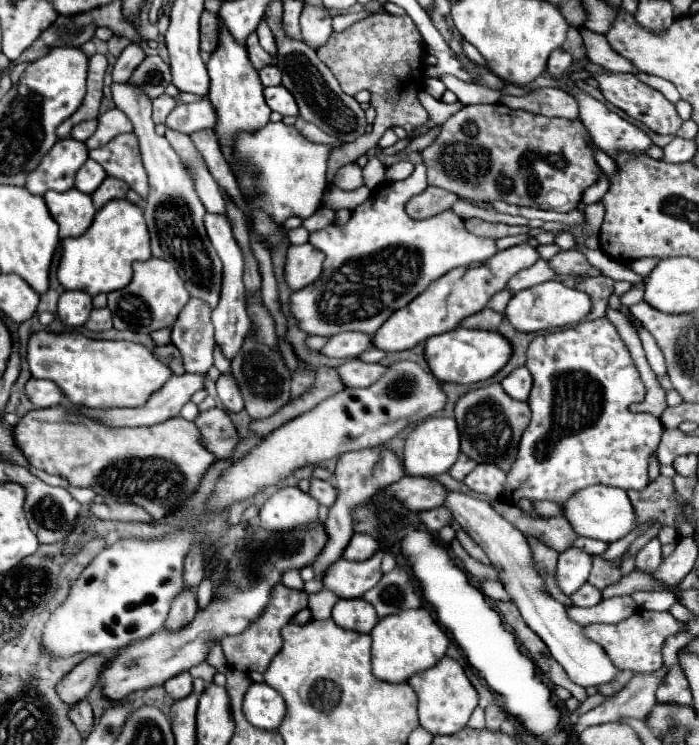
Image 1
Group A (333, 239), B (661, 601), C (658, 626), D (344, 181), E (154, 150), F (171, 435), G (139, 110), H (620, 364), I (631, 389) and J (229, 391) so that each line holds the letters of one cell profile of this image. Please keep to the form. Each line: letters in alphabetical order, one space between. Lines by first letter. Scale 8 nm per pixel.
A
B
C
D
E G
F
H I
J

